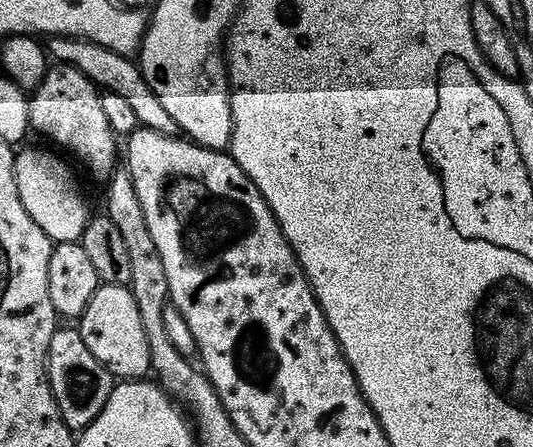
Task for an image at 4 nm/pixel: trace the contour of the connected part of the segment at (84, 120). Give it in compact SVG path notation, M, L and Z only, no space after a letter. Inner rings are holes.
M54 64L47 69L40 85L29 95L28 120L30 121L30 130L33 133L43 134L48 141L55 142L55 144L50 144L57 147L59 151L67 150L67 152L62 152L67 155L75 154L86 165L86 170L92 177L106 180L116 169L114 161L117 158L119 161L120 146L119 143L118 146L114 143L117 142L116 136L108 124L108 119L104 117L104 108L100 105L101 99L102 94L98 87L94 85L92 80L88 80L88 76L84 76L84 72L80 72L71 66Z

